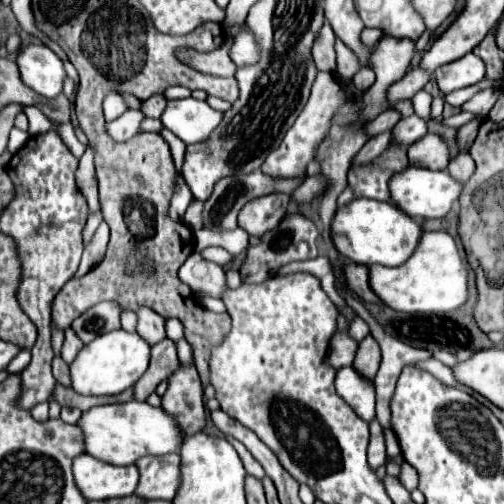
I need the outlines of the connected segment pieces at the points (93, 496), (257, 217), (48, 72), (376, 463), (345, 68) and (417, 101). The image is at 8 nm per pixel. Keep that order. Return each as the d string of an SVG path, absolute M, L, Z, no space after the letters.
M79 454L73 460L73 478L87 500L107 500L131 496L137 488L139 472L135 466L113 466Z
M281 192L249 200L239 212L239 228L243 228L249 236L263 236L265 232L275 230L287 214L289 200L291 196Z
M37 42L23 46L15 56L15 64L23 84L27 84L37 94L45 98L55 98L61 94L65 70L59 56L47 46Z
M373 418L369 424L371 424L371 442L369 442L369 450L367 450L367 460L369 460L371 468L377 470L387 460L385 442L383 442L383 428L377 418Z
M341 40L335 42L335 50L337 50L337 72L339 72L343 78L351 80L351 78L355 76L355 72L361 70L359 58L353 56L351 50L349 50Z
M421 90L421 92L417 92L417 94L413 96L415 114L417 114L419 118L423 118L425 122L431 120L431 102L433 102L433 96L427 94L425 90Z

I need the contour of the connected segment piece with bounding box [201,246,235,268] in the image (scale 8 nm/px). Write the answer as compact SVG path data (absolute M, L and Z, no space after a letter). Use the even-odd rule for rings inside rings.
M205 248L205 250L201 250L201 254L203 254L203 258L207 258L207 260L211 260L211 262L215 262L215 264L219 264L219 266L229 266L233 260L235 260L235 256L231 256L227 250L223 250L223 248Z

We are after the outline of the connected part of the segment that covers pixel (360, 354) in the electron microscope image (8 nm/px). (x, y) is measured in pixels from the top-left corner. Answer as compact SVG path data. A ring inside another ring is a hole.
M367 336L361 340L359 348L357 348L357 354L355 354L355 360L353 360L353 368L365 378L365 380L373 380L375 374L377 374L377 368L381 364L381 350L379 350L379 344Z

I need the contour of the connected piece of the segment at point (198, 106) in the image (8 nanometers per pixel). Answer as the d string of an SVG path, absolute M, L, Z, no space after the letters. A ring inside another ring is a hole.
M185 98L185 100L169 100L165 112L161 114L161 122L169 128L177 138L185 144L195 144L209 136L217 128L221 120L221 112L213 110L205 100Z

